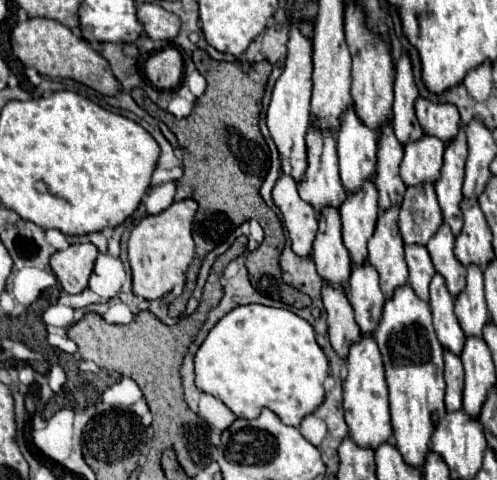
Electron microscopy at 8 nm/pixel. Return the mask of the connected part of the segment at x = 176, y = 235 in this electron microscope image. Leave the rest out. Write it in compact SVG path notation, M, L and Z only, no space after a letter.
M194 199L174 201L166 211L144 217L130 233L128 263L132 269L132 291L144 299L160 299L172 291L174 285L184 283L186 269L194 257L192 221L198 203Z

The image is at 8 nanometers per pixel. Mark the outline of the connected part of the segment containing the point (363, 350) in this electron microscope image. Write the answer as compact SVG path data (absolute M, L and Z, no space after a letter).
M362 337L358 343L350 347L346 367L348 375L342 389L344 389L344 415L350 427L350 437L352 441L356 441L356 445L368 445L368 449L376 451L380 445L390 441L392 425L390 425L388 389L384 381L382 357L374 337Z

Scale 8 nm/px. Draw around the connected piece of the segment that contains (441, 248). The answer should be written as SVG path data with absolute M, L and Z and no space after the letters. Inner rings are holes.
M442 225L438 233L428 241L426 249L432 257L436 273L440 273L446 281L446 287L452 297L458 297L466 285L466 267L462 267L454 257L454 235L448 225Z

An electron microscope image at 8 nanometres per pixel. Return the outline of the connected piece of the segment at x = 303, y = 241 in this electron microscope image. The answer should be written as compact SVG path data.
M280 175L280 179L274 185L272 199L276 207L282 211L284 225L292 241L292 251L298 257L308 257L312 253L312 243L316 239L316 229L318 229L318 219L314 209L300 199L296 181L288 175Z

